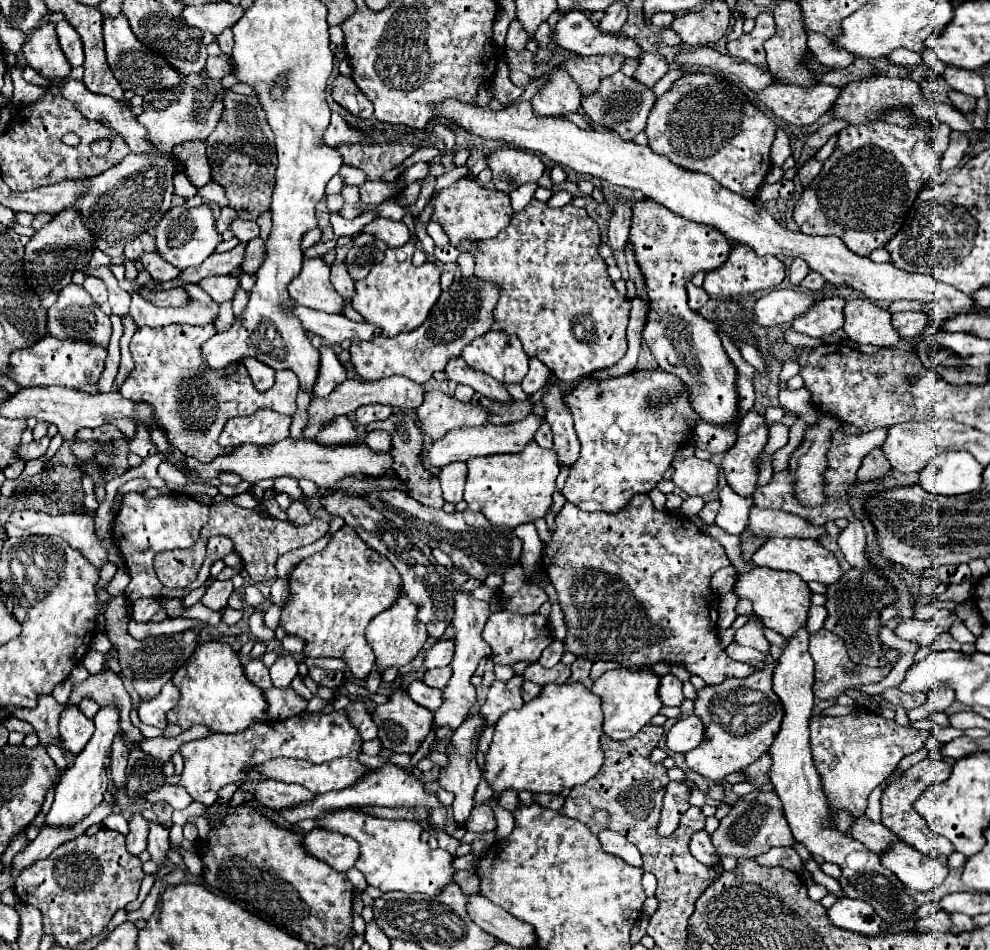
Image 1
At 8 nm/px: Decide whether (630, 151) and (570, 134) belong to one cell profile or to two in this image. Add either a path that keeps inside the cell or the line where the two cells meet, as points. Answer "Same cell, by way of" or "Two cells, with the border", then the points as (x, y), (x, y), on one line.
Same cell, by way of (600, 154)

